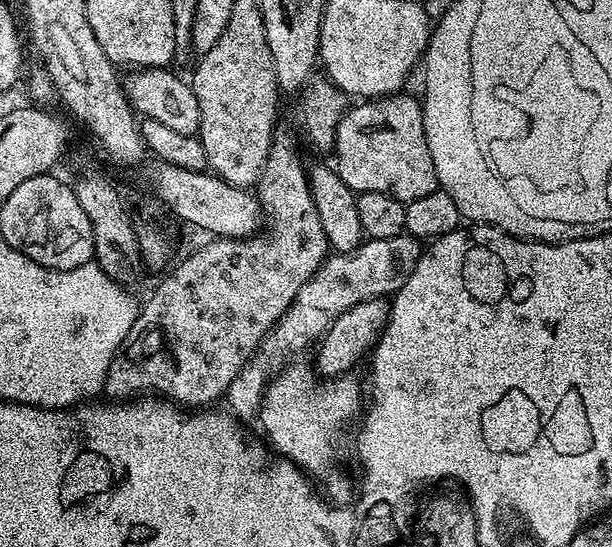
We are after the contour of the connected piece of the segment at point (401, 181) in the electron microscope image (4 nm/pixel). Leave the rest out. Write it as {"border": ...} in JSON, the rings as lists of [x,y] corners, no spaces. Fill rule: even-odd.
{"border":[[[397,94],[385,96],[367,102],[360,102],[349,107],[341,118],[336,128],[336,172],[350,186],[354,193],[377,192],[393,196],[395,200],[417,200],[426,198],[426,194],[437,191],[436,175],[434,174],[434,162],[430,158],[430,150],[426,146],[426,130],[422,122],[422,104],[419,99],[412,96]]]}

